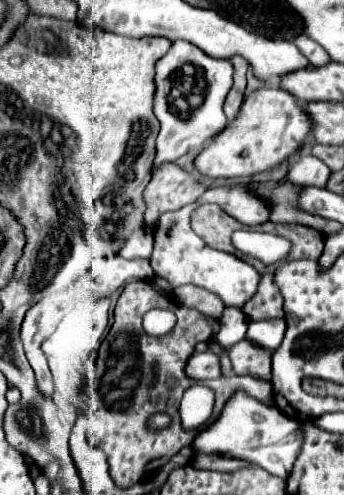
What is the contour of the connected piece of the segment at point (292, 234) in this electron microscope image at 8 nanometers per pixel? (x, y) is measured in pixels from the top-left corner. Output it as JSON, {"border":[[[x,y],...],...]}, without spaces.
{"border":[[[264,222],[264,224],[252,226],[252,228],[286,236],[292,242],[288,255],[289,260],[318,260],[322,254],[322,248],[324,248],[324,238],[320,236],[320,232],[316,232],[312,228],[304,228],[302,224]]]}

